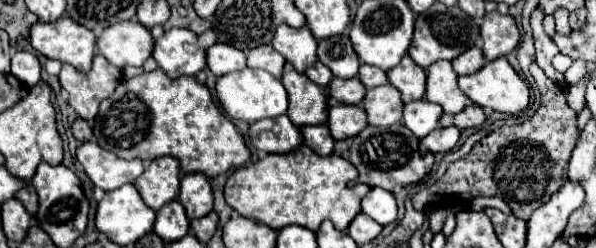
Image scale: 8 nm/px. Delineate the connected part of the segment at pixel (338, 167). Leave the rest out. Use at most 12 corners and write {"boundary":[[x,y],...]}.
{"boundary":[[301,146],[237,168],[225,200],[273,230],[345,230],[371,190]]}

